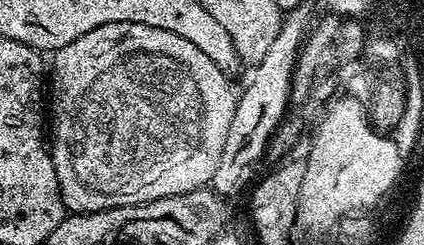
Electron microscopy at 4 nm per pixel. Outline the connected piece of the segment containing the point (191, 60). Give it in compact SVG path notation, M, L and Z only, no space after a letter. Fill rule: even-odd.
M114 23L103 24L92 32L79 36L74 44L55 51L50 62L50 153L54 172L58 176L58 188L62 192L65 207L73 214L89 214L99 210L109 210L119 206L137 206L143 202L153 202L159 198L169 198L175 194L185 194L191 190L203 190L217 174L222 159L226 132L230 132L230 120L234 120L234 108L238 97L232 91L229 75L221 71L214 61L174 32L161 28L147 27L146 24Z

